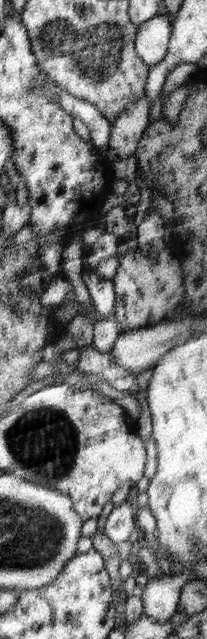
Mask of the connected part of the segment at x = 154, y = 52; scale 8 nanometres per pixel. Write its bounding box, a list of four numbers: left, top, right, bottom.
[136,20,172,67]

